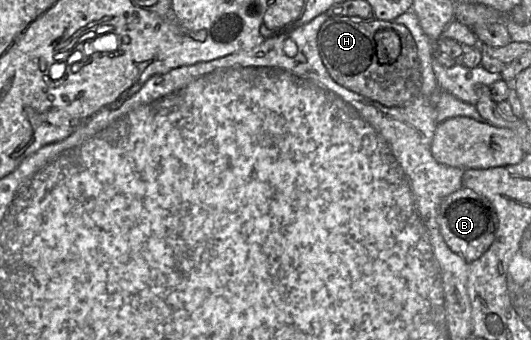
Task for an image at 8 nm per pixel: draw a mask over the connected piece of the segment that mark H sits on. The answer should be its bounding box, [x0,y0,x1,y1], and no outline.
[317,17,422,107]

